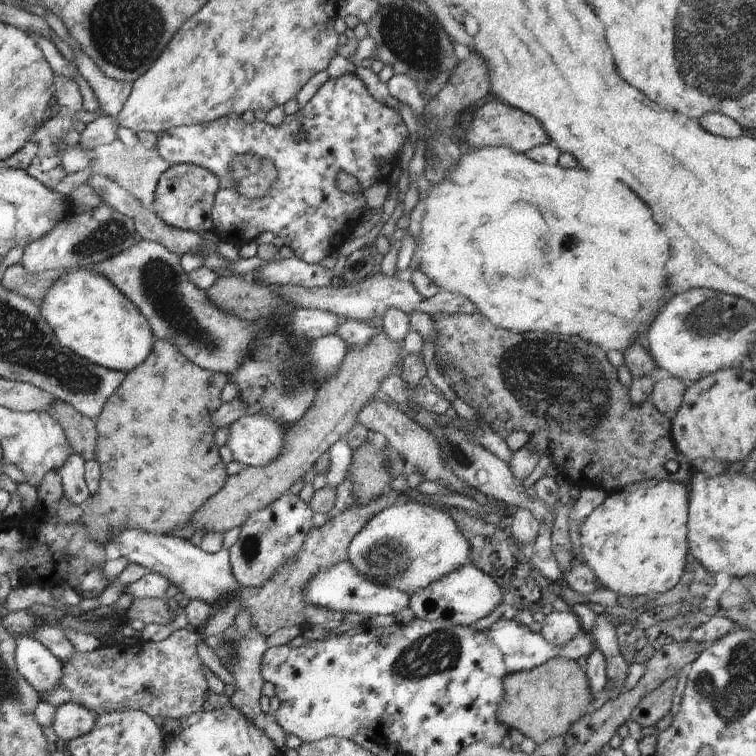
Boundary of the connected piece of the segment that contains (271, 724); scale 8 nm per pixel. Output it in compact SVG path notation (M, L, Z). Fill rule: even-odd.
M233 624L222 632L222 634L219 634L222 640L218 642L218 646L213 648L214 653L219 658L222 665L230 671L230 674L232 674L234 678L236 690L232 697L230 697L230 703L242 712L242 716L246 716L252 724L256 724L256 728L260 728L260 730L274 742L274 746L276 746L278 750L285 752L287 750L287 735L278 725L278 722L274 720L272 715L265 715L261 712L259 704L259 699L262 695L262 687L265 683L262 674L260 674L260 664L262 664L262 658L264 658L264 654L266 654L269 649L267 646L268 637L266 637L264 632L260 632L260 628L254 626L254 624L252 624L244 634L236 628L235 624Z

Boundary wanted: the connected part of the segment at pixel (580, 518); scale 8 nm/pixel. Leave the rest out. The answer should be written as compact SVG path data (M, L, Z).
M585 488L581 490L580 498L573 504L569 512L570 538L573 544L573 553L577 561L585 563L582 556L582 543L580 542L580 526L590 514L604 503L608 497L602 490Z

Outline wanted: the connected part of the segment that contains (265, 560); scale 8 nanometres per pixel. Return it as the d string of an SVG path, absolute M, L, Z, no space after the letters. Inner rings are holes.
M287 491L270 506L254 512L240 528L236 544L228 550L231 572L240 588L260 588L274 572L303 547L304 536L313 526L313 511L299 496Z

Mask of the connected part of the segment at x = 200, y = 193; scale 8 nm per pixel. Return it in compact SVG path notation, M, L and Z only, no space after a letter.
M173 165L158 180L152 210L168 226L194 234L206 234L213 228L211 214L218 188L218 176L208 172L206 168Z

